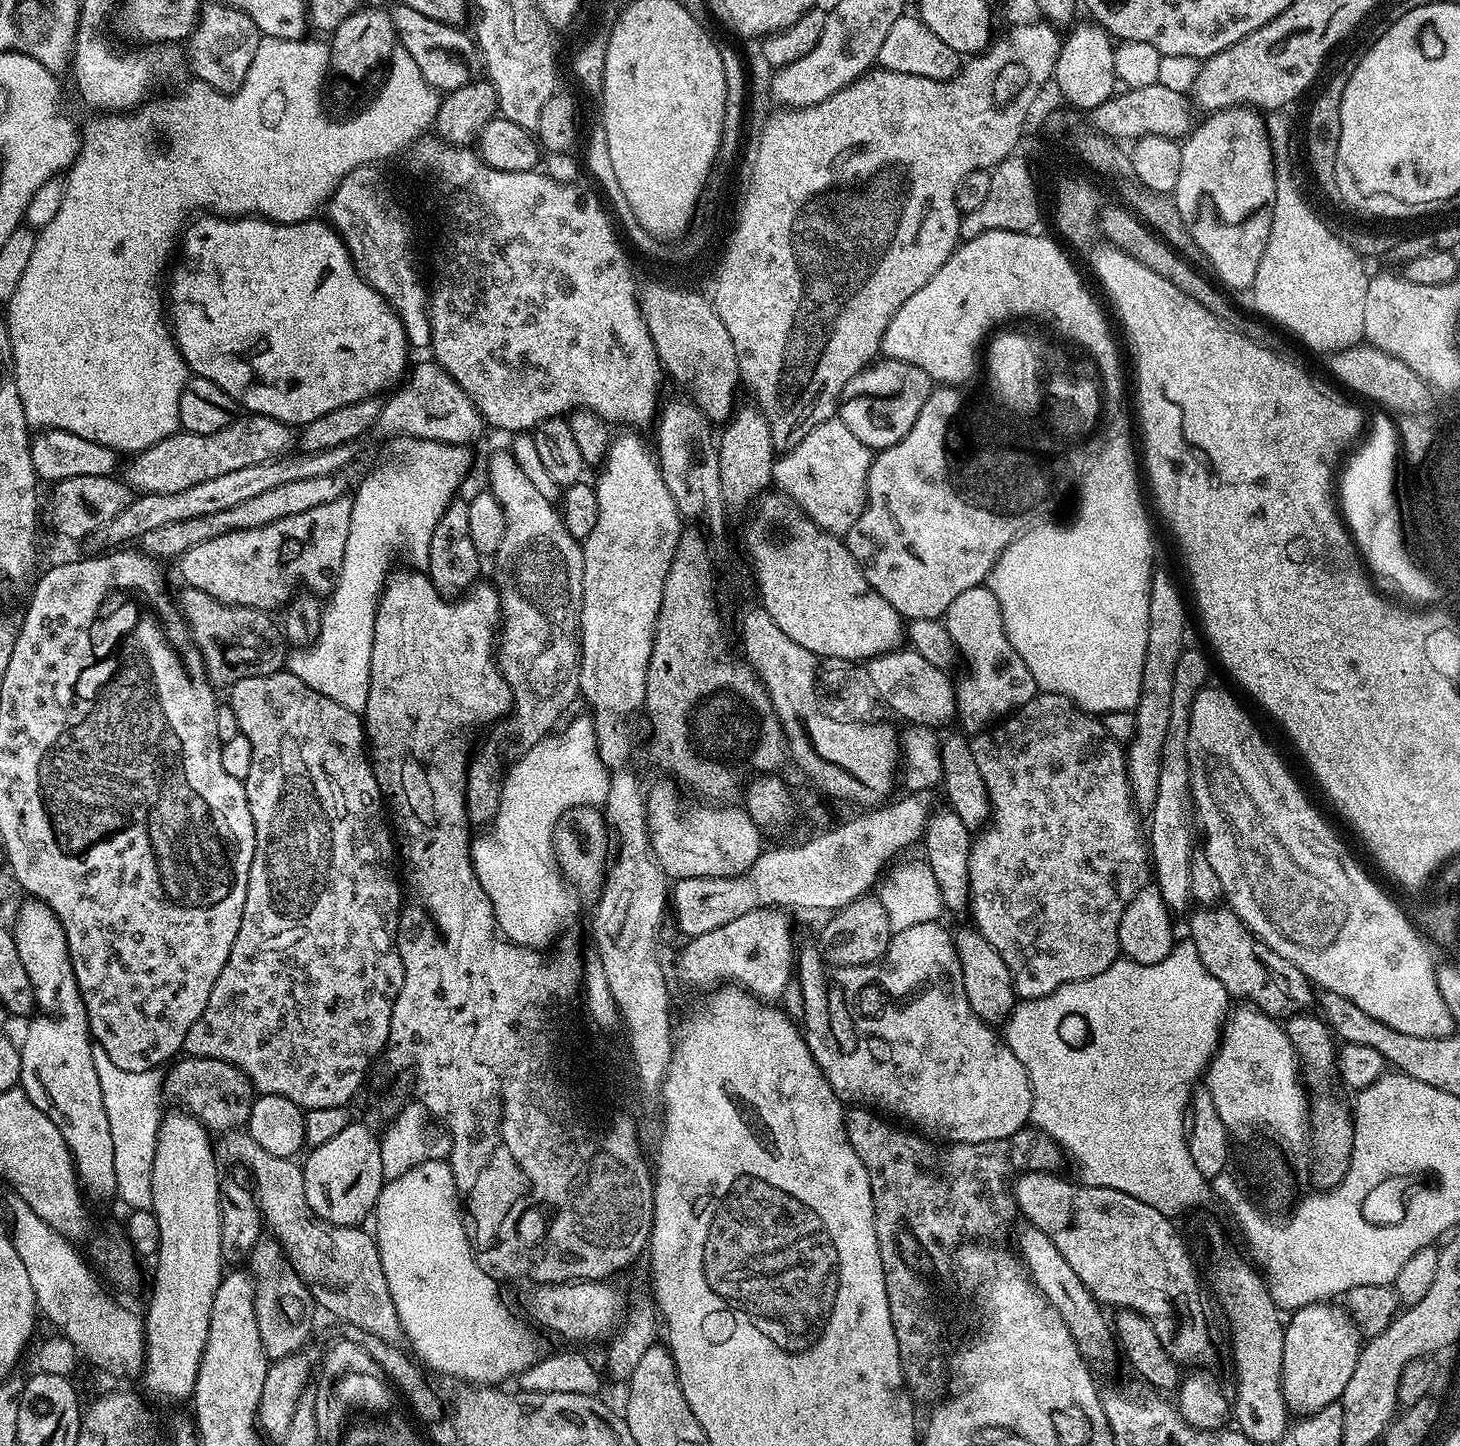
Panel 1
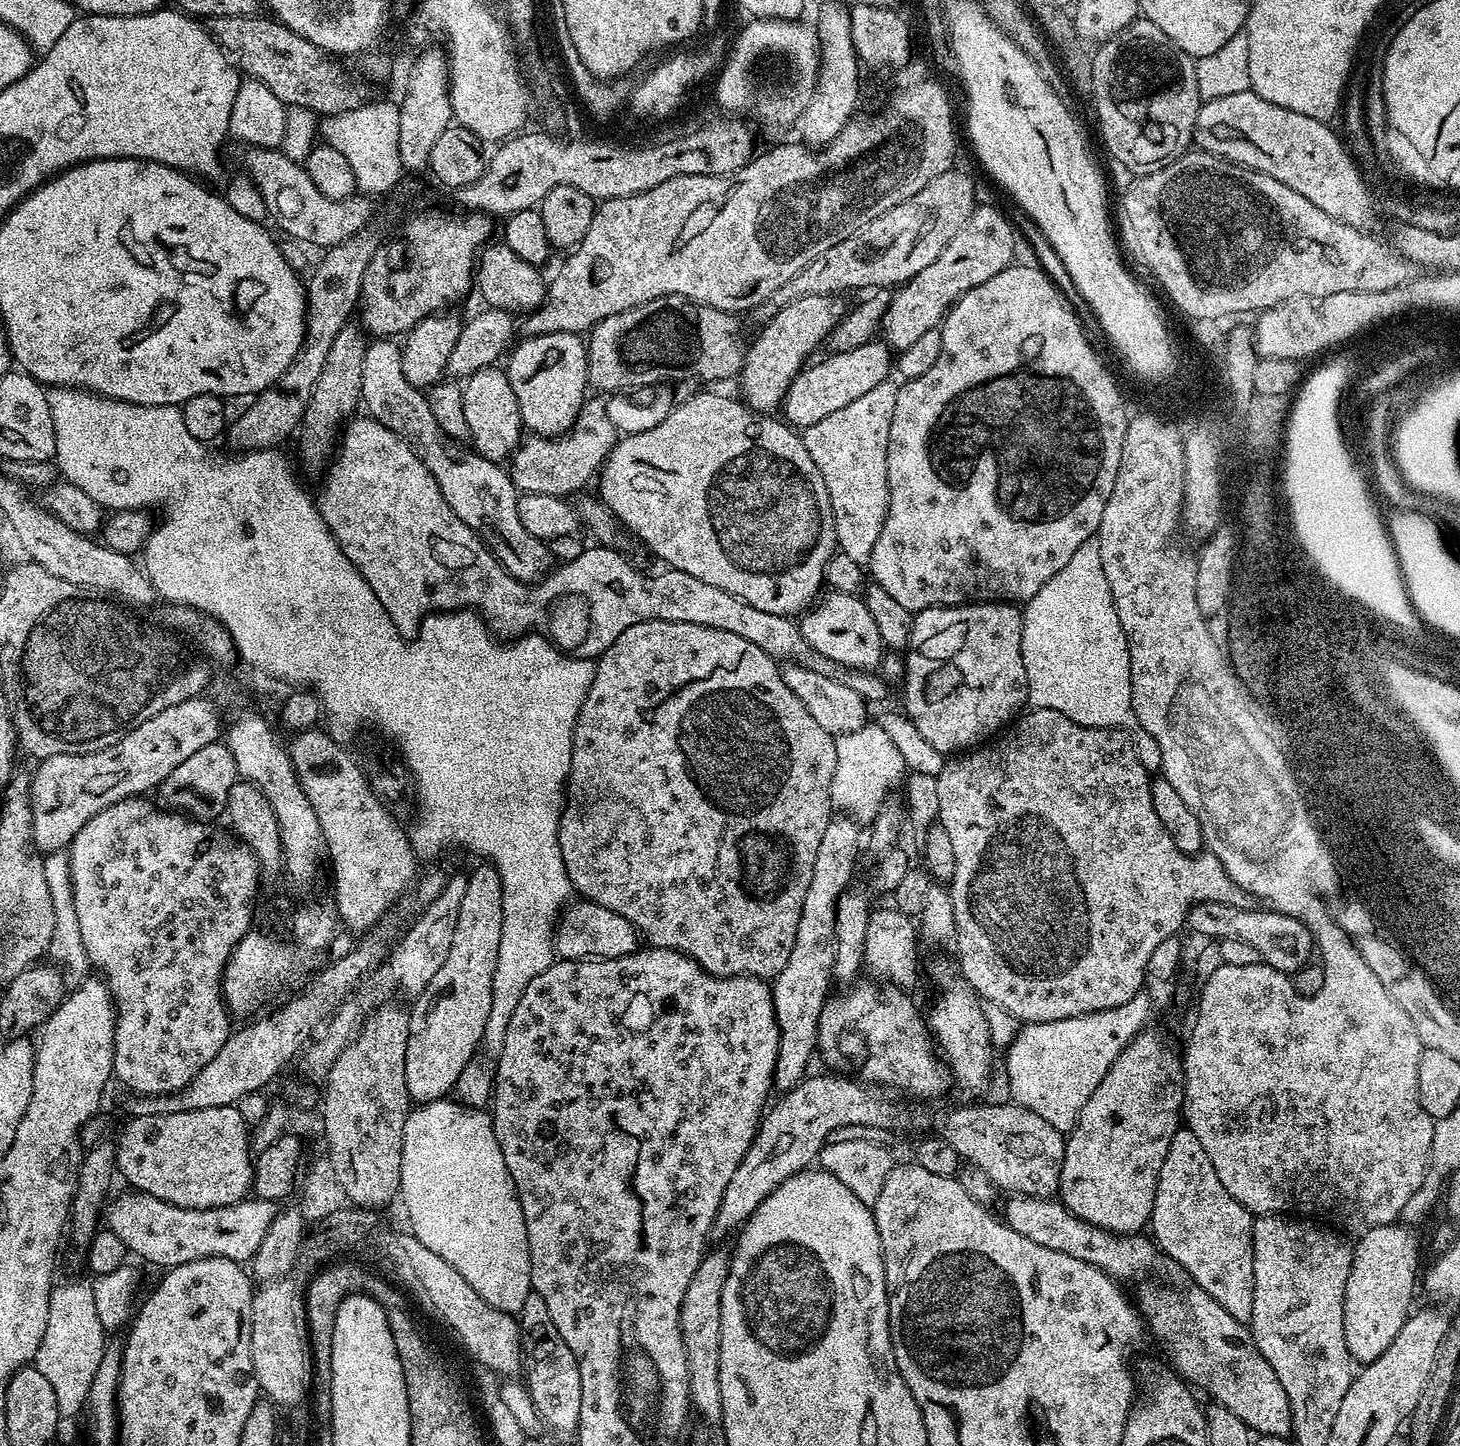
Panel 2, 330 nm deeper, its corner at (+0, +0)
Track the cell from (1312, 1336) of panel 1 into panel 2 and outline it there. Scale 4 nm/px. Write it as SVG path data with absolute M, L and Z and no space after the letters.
M1397 1222L1371 1228L1355 1241L1352 1249L1352 1265L1350 1266L1350 1278L1346 1278L1346 1298L1344 1299L1344 1333L1346 1334L1346 1346L1350 1350L1353 1361L1361 1365L1369 1364L1376 1360L1394 1342L1398 1330L1408 1320L1413 1311L1412 1295L1418 1288L1418 1276L1416 1280L1416 1251L1420 1244L1411 1227Z

